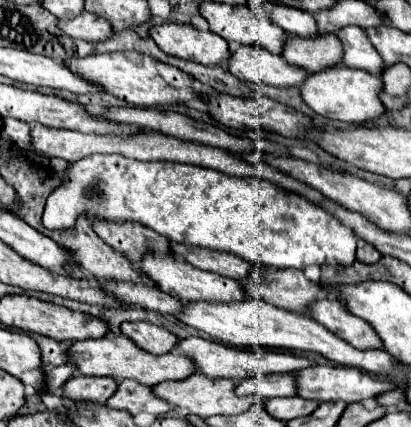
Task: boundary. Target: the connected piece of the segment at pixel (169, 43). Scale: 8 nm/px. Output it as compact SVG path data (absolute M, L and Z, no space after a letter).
M160 24L150 28L152 40L170 56L198 62L204 66L226 64L232 56L224 38L214 32L202 32L188 24Z

